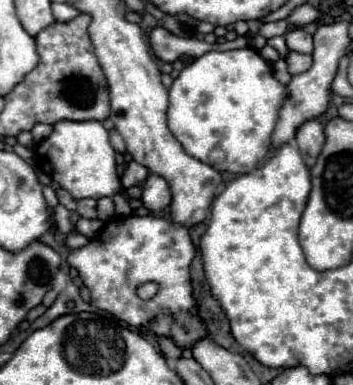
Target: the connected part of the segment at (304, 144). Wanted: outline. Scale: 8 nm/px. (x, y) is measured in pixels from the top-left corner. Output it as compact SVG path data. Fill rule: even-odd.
M308 120L300 126L298 134L296 134L296 144L302 152L302 158L306 162L306 166L314 166L316 158L324 146L326 134L324 134L324 126L318 120Z

